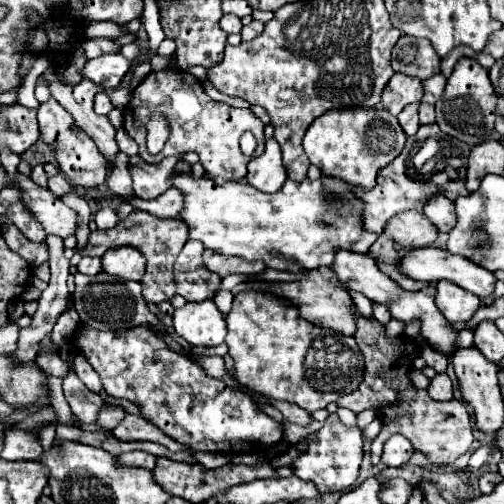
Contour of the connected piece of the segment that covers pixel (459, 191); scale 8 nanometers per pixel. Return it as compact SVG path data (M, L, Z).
M460 169L458 172L458 178L449 180L448 183L444 185L442 193L444 193L448 199L456 199L458 195L467 195L468 191L465 187L465 176L466 169Z

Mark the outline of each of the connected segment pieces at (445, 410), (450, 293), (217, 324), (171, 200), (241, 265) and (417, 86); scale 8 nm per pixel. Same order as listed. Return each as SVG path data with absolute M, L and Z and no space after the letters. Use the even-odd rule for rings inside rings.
M358 315L356 319L356 343L364 355L364 379L360 383L360 387L354 391L354 393L348 393L344 397L338 397L336 405L338 407L346 407L350 411L359 413L366 409L372 408L376 410L376 415L382 419L382 431L378 435L378 439L372 443L372 463L378 463L380 461L380 455L382 455L382 445L386 443L386 439L390 439L390 435L394 433L400 433L404 437L410 439L410 443L414 445L416 451L424 453L430 461L430 465L436 465L436 467L446 467L446 465L452 465L460 455L468 453L472 441L474 441L474 435L472 435L472 421L470 421L470 413L466 409L466 405L462 401L446 401L446 403L440 403L440 401L434 401L426 389L416 389L410 381L410 371L412 371L412 361L418 357L418 343L414 339L408 339L408 337L394 337L390 339L386 335L386 329L380 321L376 321L374 317L362 317Z
M440 281L436 295L436 305L440 313L450 321L468 321L480 307L480 299L474 297L474 293L454 285L452 281Z
M212 299L200 303L186 303L182 309L174 311L172 319L174 331L190 345L216 347L224 343L226 321Z
M168 189L166 193L162 193L160 197L152 199L152 201L144 201L138 197L128 197L126 199L136 211L146 211L156 219L176 219L180 209L182 209L182 193L178 189Z
M208 249L202 255L202 265L206 265L206 269L210 269L212 273L218 273L220 277L226 277L230 273L258 275L266 269L266 265L262 265L262 261L250 263L242 257L226 257L226 255L220 255L220 253L210 253Z
M394 73L390 83L384 87L382 105L392 115L398 115L408 103L420 101L422 93L424 93L424 89L422 89L420 79L410 77L410 75L402 75L402 73Z

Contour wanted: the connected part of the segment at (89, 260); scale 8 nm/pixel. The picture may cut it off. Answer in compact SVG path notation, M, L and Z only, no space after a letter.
M82 257L78 263L78 271L82 275L96 275L102 271L102 259L100 257Z

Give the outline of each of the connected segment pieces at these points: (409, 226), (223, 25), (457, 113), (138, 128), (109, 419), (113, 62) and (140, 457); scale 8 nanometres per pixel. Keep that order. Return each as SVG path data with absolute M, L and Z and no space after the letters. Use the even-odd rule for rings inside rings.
M414 211L398 213L398 217L392 217L384 233L400 247L430 247L438 237L434 225L422 213Z
M224 15L224 17L220 19L220 29L226 31L228 35L230 35L230 33L240 33L242 23L240 23L240 19L234 17L234 15Z
M460 59L454 65L452 75L448 77L446 89L442 97L436 101L436 123L438 127L450 135L456 137L470 147L488 141L494 133L494 119L496 119L496 93L494 87L490 85L488 71L478 65L474 59Z
M162 69L158 73L150 73L144 83L134 89L134 99L128 109L130 113L126 117L132 129L128 129L126 133L140 145L142 157L146 157L146 161L154 159L154 155L150 155L146 149L144 123L148 121L148 115L152 111L162 111L170 121L170 139L164 151L158 153L158 157L182 157L184 153L194 151L198 153L206 175L218 185L222 185L224 181L240 181L246 177L246 165L252 157L242 155L238 145L238 139L244 131L252 131L258 139L258 155L264 151L264 123L254 117L250 109L234 109L226 103L212 101L206 95L202 83L182 69Z
M102 407L102 413L98 413L98 425L102 425L102 429L112 431L122 419L124 419L126 411L122 407Z
M118 53L118 55L102 55L90 59L82 69L82 75L98 85L104 85L106 89L116 89L130 69L132 69L132 61Z
M132 451L132 453L120 455L118 463L126 465L126 467L142 467L142 469L150 469L152 471L154 465L156 465L156 455L146 453L146 451Z

